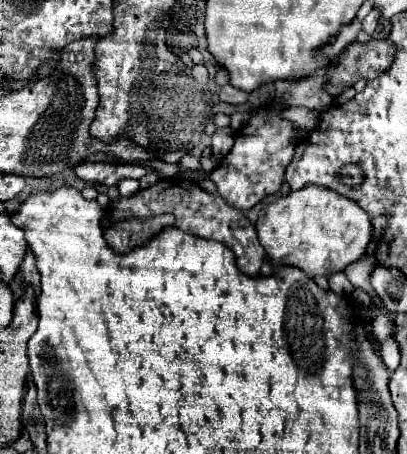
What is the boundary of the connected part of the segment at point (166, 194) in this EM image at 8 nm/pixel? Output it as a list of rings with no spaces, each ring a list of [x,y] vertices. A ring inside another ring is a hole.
[[[183,177],[161,179],[157,185],[151,185],[131,197],[121,197],[111,203],[111,221],[121,221],[125,217],[153,217],[161,213],[173,213],[177,217],[175,227],[179,227],[181,231],[189,231],[195,237],[215,239],[227,245],[235,253],[237,265],[243,273],[249,273],[249,275],[259,273],[263,257],[265,257],[265,249],[261,247],[257,239],[257,231],[251,225],[251,221],[245,217],[243,211],[227,205],[223,197],[209,195],[207,191],[203,191],[197,183],[189,179],[183,179]]]

